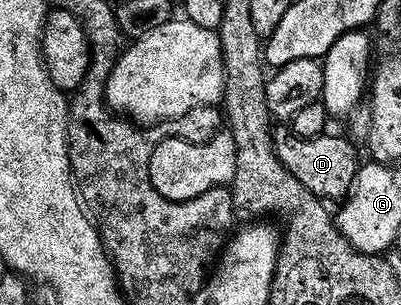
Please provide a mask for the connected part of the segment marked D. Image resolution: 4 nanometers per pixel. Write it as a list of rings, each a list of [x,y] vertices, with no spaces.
[[[279,125],[272,130],[271,141],[275,156],[285,170],[312,195],[324,200],[342,200],[354,181],[355,173],[361,166],[361,158],[355,150],[356,144],[350,138],[324,133],[312,139],[292,135],[286,126]]]

